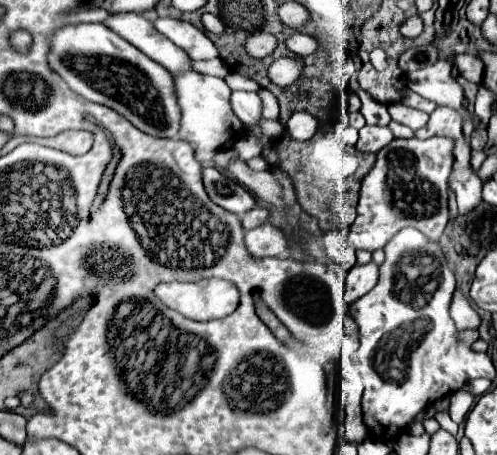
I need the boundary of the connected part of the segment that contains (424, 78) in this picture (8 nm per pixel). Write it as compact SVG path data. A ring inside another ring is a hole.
M439 59L438 63L430 64L428 67L420 67L408 75L408 89L414 93L434 101L436 105L446 105L456 111L460 111L460 117L472 119L474 127L478 127L480 119L468 111L464 111L464 89L462 85L451 77L452 66L446 60Z

